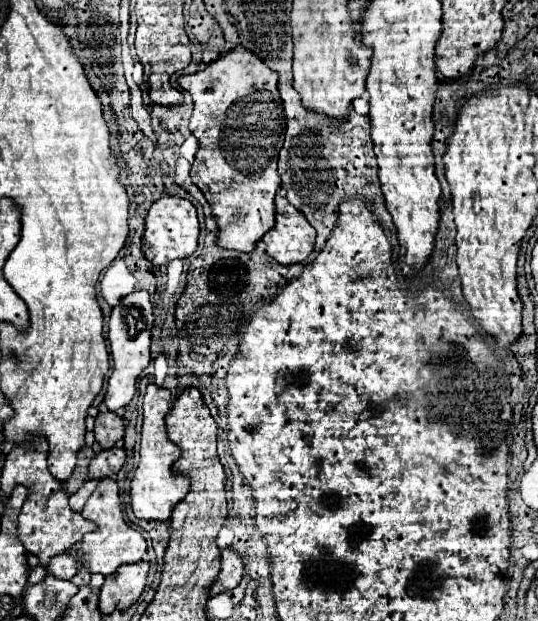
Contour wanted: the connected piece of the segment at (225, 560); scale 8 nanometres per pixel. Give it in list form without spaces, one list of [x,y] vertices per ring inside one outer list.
[[[233,548],[221,550],[221,572],[215,578],[213,586],[209,588],[209,596],[217,596],[221,592],[227,592],[239,586],[241,574],[243,574],[243,560],[233,552]]]

